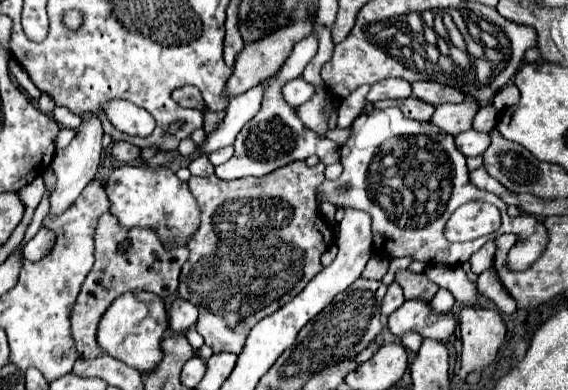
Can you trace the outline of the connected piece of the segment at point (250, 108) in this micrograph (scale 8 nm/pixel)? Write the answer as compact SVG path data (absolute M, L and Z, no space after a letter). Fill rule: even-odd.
M267 80L261 82L259 86L247 90L245 94L239 94L229 100L223 122L217 126L217 130L205 134L205 140L201 144L197 144L199 156L209 156L211 152L231 146L235 142L235 136L239 134L239 130L259 112L263 96L265 96L265 84L267 84Z

